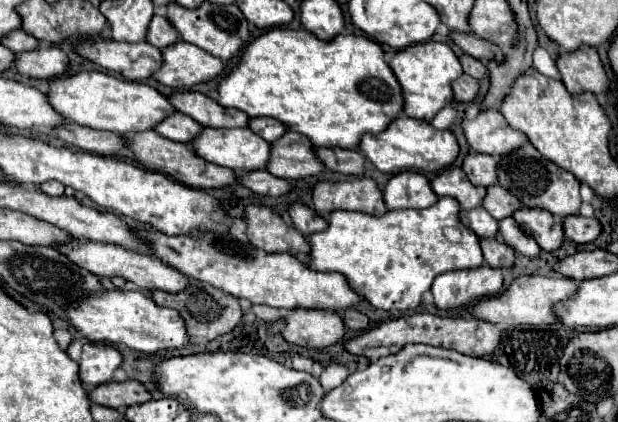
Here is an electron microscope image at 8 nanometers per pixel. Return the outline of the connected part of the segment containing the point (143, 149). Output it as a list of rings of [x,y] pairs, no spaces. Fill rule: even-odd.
[[[150,131],[150,133],[132,133],[132,135],[126,135],[126,137],[130,137],[130,151],[132,151],[132,155],[144,167],[154,169],[154,171],[162,171],[162,173],[174,177],[176,181],[180,181],[180,183],[184,183],[188,187],[216,189],[216,187],[228,187],[228,185],[238,181],[238,175],[232,169],[222,169],[222,167],[218,167],[214,163],[208,163],[206,159],[196,155],[190,145],[170,141],[170,139],[162,137],[162,135],[158,135],[156,131]]]

